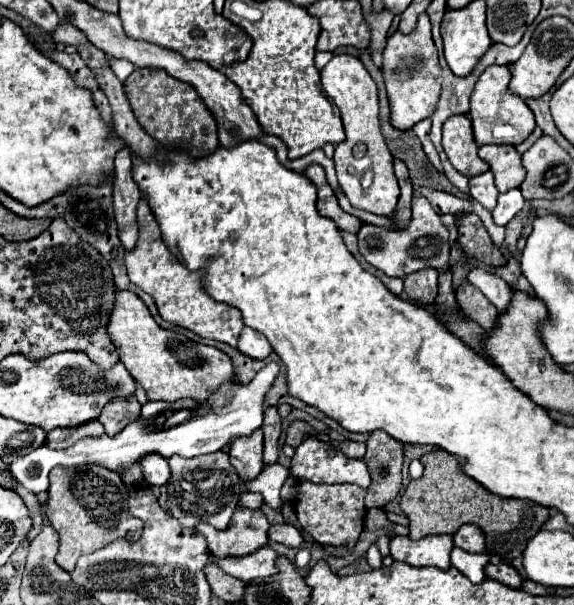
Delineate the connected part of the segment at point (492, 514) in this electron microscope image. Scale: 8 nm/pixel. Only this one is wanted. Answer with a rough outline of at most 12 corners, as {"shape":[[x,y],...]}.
{"shape":[[454,454],[420,456],[400,500],[410,538],[476,524],[514,560],[550,510],[502,498]]}

